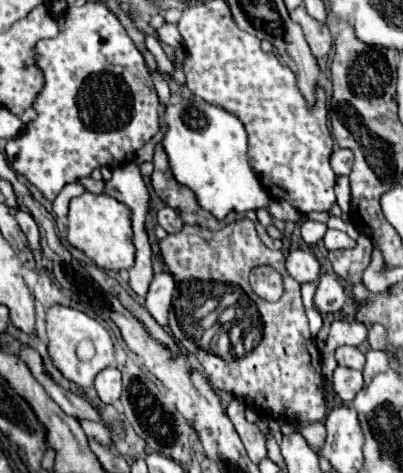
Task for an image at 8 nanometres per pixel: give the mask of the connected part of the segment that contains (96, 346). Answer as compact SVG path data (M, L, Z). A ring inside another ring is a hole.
M52 306L46 312L46 332L50 338L48 352L50 352L54 366L64 374L64 378L76 382L80 388L92 386L96 374L114 364L114 350L112 350L110 334L106 332L106 328L100 322L96 322L94 318L86 316L80 310L66 308L66 306ZM84 342L88 342L88 346L92 344L92 358L90 360L82 360Z

